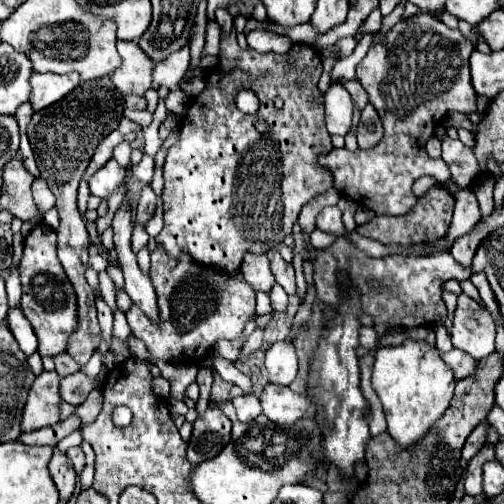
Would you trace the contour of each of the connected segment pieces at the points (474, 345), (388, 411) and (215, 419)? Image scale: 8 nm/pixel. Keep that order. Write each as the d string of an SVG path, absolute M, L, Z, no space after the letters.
M465 293L459 295L455 309L453 345L477 361L495 351L495 321L491 313Z
M405 339L401 345L387 345L377 351L373 389L383 403L387 431L401 447L419 443L433 429L435 421L443 417L451 403L453 387L455 375L451 373L451 367L441 359L439 349L431 347L427 341Z
M207 409L193 423L193 437L187 447L187 457L193 465L219 455L219 451L231 441L231 419L219 409Z

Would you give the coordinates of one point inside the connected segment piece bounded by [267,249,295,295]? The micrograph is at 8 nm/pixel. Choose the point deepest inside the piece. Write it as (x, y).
(283, 272)

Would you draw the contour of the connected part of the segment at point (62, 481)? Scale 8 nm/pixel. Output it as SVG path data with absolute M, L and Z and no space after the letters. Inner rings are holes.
M57 447L53 449L53 457L49 461L49 471L51 471L51 477L53 477L55 485L57 485L57 489L59 489L61 501L65 503L71 497L77 481L75 481L75 469L73 469L73 465L69 463L67 455L63 451L59 451Z

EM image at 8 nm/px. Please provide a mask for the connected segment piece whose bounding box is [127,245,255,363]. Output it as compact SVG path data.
M157 245L151 253L151 281L159 297L161 325L153 325L137 305L131 305L127 321L131 333L147 345L149 353L167 363L181 357L205 357L215 341L235 339L255 313L255 291L243 281L241 273L231 277L205 265L199 267L187 253L171 259Z

